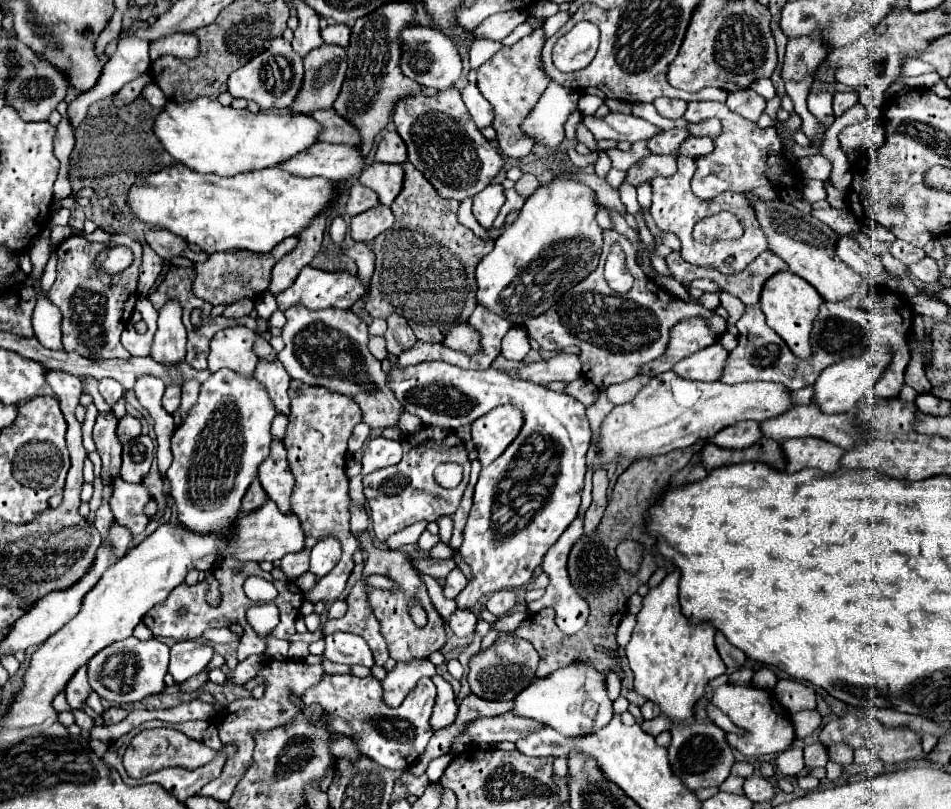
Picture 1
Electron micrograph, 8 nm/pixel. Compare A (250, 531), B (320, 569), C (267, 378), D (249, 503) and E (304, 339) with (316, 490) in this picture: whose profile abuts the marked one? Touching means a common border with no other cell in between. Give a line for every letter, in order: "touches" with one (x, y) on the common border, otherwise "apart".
A: touches (300, 523)
B: touches (340, 556)
C: touches (289, 398)
D: apart
E: touches (332, 392)

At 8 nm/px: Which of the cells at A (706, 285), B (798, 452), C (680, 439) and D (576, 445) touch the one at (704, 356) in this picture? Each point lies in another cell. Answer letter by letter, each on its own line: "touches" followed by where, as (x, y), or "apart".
A: apart
B: apart
C: touches (691, 379)
D: apart

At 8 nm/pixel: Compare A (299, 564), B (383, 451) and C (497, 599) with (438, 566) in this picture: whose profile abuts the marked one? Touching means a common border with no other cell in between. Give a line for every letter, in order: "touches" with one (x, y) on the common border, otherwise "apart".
A: apart
B: apart
C: apart

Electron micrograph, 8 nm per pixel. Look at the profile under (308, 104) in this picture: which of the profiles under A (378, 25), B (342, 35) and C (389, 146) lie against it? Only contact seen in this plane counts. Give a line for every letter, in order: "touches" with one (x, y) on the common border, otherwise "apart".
A: touches (343, 79)
B: touches (335, 44)
C: apart

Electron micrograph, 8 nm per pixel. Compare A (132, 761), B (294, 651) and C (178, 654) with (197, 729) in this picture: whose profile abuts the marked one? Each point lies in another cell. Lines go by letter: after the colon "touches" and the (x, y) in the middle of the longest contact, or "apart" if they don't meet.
A: touches (204, 744)
B: apart
C: apart

